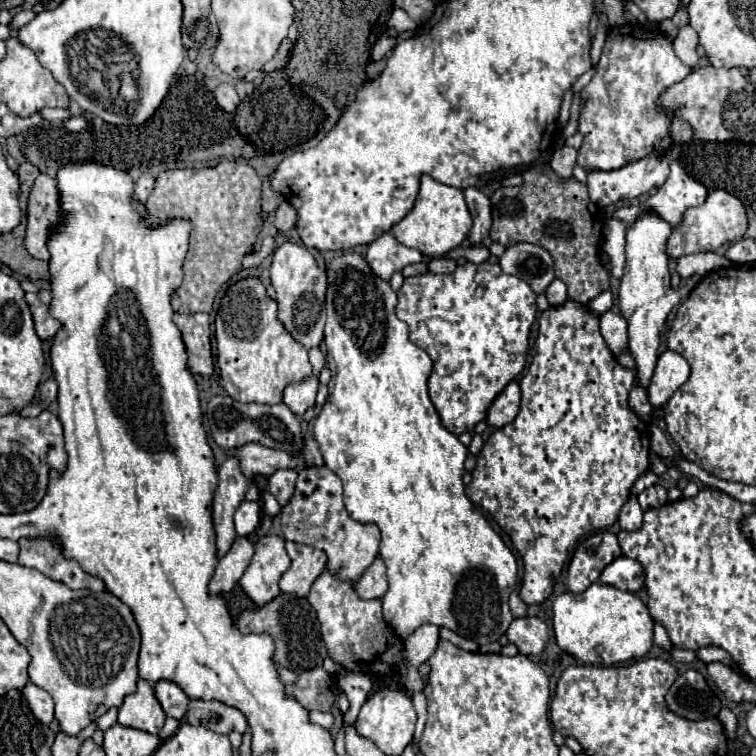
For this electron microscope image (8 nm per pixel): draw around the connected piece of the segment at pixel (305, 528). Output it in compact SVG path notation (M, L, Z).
M327 466L303 468L297 478L297 490L289 504L281 510L283 536L291 542L301 542L311 548L321 548L329 558L329 572L339 580L357 586L357 576L373 564L379 550L379 528L353 520L343 504L343 484Z

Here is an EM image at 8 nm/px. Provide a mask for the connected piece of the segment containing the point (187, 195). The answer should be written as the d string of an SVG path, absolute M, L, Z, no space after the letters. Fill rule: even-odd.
M225 160L217 164L215 168L203 168L197 172L169 170L159 174L157 184L147 200L149 224L165 224L167 220L173 220L173 218L183 218L193 224L191 236L189 236L189 252L183 264L183 282L181 282L181 288L177 288L171 296L171 306L175 312L179 314L211 312L215 296L235 274L241 272L241 260L255 244L255 238L261 230L259 204L261 204L261 178L247 164Z

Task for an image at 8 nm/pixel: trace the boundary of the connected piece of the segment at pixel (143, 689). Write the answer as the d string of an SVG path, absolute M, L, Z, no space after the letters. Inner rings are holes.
M139 680L137 692L125 696L119 708L117 722L127 728L137 728L149 734L159 734L159 730L165 724L165 712L161 704L157 702L151 684L147 684L145 680Z

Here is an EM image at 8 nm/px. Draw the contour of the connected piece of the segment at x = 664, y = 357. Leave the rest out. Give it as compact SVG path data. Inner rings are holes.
M667 350L659 356L655 374L651 378L647 398L655 408L667 404L675 390L679 390L689 378L689 364L683 356Z

